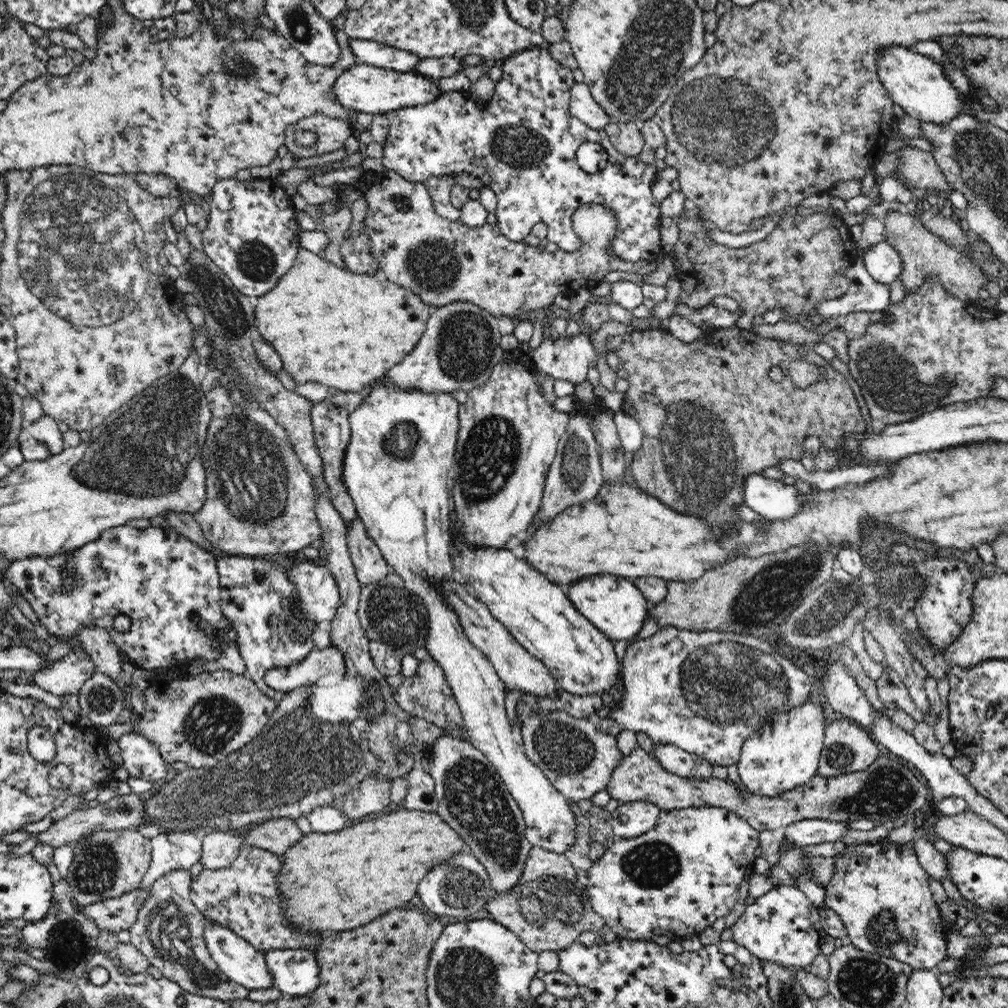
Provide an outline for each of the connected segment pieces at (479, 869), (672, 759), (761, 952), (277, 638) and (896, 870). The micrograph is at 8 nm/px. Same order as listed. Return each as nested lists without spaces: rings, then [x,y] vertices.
[[[464,852],[457,854],[455,857],[452,857],[452,860],[432,868],[424,880],[418,884],[418,898],[422,903],[422,906],[429,910],[431,914],[442,920],[443,916],[448,916],[450,918],[468,918],[482,916],[483,911],[486,906],[486,902],[490,900],[490,896],[494,893],[495,890],[492,888],[491,879],[487,873],[485,866],[476,859],[475,855],[472,852]]]
[[[653,743],[648,755],[652,755],[665,771],[676,773],[680,777],[692,780],[713,777],[712,763],[674,744]]]
[[[773,886],[772,890],[768,890],[753,904],[746,906],[743,915],[732,926],[732,940],[761,960],[804,969],[821,953],[820,940],[824,936],[822,928],[816,928],[818,920],[810,920],[810,912],[818,912],[818,907],[814,908],[800,887]]]
[[[218,555],[217,569],[221,585],[221,609],[236,633],[236,647],[246,663],[244,676],[253,679],[259,686],[264,685],[264,672],[278,667],[290,667],[306,660],[317,648],[312,641],[312,633],[318,622],[308,614],[306,618],[299,608],[298,587],[292,583],[290,570],[285,570],[278,562],[258,557],[239,555]]]
[[[886,840],[847,845],[824,888],[824,906],[840,917],[858,950],[905,962],[913,970],[930,970],[946,958],[950,929],[940,922],[938,904],[928,887],[930,875],[920,866],[912,846],[912,841],[900,845]]]

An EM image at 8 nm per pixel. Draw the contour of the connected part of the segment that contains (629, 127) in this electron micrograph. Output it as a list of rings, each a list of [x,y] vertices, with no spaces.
[[[612,121],[605,126],[606,135],[614,148],[626,157],[639,156],[645,146],[644,137],[635,123]]]

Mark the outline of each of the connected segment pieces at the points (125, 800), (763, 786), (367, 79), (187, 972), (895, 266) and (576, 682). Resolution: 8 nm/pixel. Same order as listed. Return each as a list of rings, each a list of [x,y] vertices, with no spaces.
[[[132,793],[127,796],[118,795],[110,802],[106,802],[106,804],[98,803],[95,808],[87,806],[86,809],[76,809],[51,824],[48,829],[36,834],[37,844],[44,843],[57,849],[62,844],[74,845],[74,842],[79,838],[84,839],[97,830],[136,829],[144,822],[144,805],[142,803],[143,801]]]
[[[814,699],[787,713],[774,715],[771,723],[766,723],[742,745],[736,765],[746,790],[755,796],[778,798],[784,792],[790,792],[818,775],[825,727],[826,716]]]
[[[355,64],[339,74],[332,85],[333,98],[346,111],[366,112],[367,114],[385,115],[405,107],[414,107],[436,101],[441,92],[436,87],[438,82],[430,78],[413,74],[413,72],[398,72],[375,68],[368,64]]]
[[[175,870],[154,880],[150,890],[148,890],[147,900],[142,902],[142,908],[138,910],[134,924],[129,928],[131,943],[134,948],[147,956],[149,963],[157,967],[164,978],[176,983],[183,992],[212,997],[223,1002],[247,999],[249,990],[225,977],[209,953],[204,938],[207,920],[196,908],[196,905],[192,903],[190,896],[191,884],[192,877],[190,877],[188,870]]]
[[[885,240],[862,249],[862,262],[866,270],[878,281],[890,284],[901,276],[902,259],[896,249]]]
[[[453,539],[454,546],[454,568],[457,571],[457,577],[462,583],[470,583],[474,586],[474,590],[480,595],[479,599],[487,605],[490,609],[490,612],[514,635],[514,638],[517,642],[531,655],[534,656],[537,660],[540,660],[540,663],[543,663],[548,670],[551,670],[552,676],[556,679],[556,682],[559,684],[560,689],[571,692],[575,695],[600,695],[611,694],[611,691],[623,682],[623,666],[622,662],[618,661],[617,655],[614,649],[614,642],[609,639],[603,632],[600,632],[584,615],[580,614],[576,610],[574,603],[568,598],[562,590],[555,584],[552,583],[548,578],[537,572],[535,567],[525,561],[524,559],[519,560],[510,552],[508,549],[495,550],[494,548],[484,548],[484,550],[473,550],[473,548],[467,548],[463,542],[456,542]]]

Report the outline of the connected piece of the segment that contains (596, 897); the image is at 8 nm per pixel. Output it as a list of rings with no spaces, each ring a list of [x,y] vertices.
[[[690,806],[688,808],[676,808],[670,811],[660,811],[658,822],[654,828],[642,836],[632,837],[631,839],[617,838],[609,847],[607,847],[604,855],[594,861],[588,870],[585,880],[585,890],[589,895],[589,900],[593,909],[605,920],[610,926],[616,938],[625,938],[632,940],[651,940],[653,936],[666,936],[673,941],[681,941],[688,935],[694,934],[698,936],[702,930],[710,928],[720,916],[726,916],[736,900],[738,900],[738,884],[744,880],[744,876],[753,874],[754,859],[756,858],[756,846],[758,846],[759,832],[727,808],[721,806]]]

